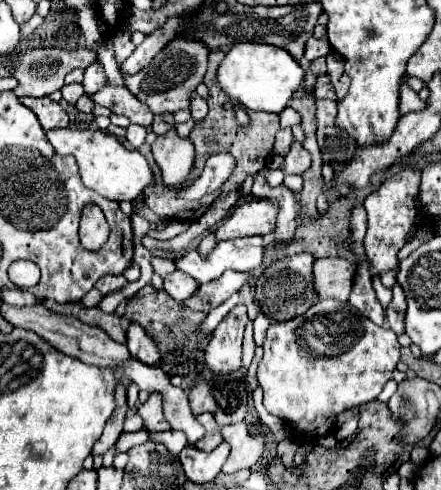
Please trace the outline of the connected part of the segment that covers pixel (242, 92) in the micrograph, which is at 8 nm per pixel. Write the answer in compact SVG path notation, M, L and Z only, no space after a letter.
M236 43L218 67L218 85L220 89L234 101L250 111L268 111L280 113L292 93L300 87L304 79L304 69L288 55L288 51L280 51L278 47L268 47L262 43Z

